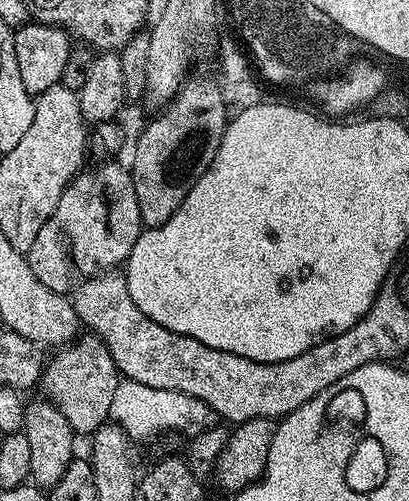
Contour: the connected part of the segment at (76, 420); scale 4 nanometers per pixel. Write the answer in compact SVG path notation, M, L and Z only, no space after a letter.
M83 334L70 346L64 347L51 361L46 361L41 372L42 395L56 404L77 434L93 434L108 423L109 406L120 382L119 371L113 362L113 354L97 337Z

